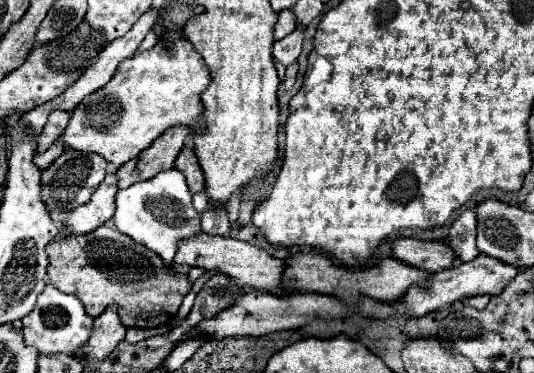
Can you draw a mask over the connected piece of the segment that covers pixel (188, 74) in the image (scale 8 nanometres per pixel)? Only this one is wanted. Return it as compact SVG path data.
M168 31L152 49L142 51L120 63L116 75L100 89L88 95L72 113L62 141L82 153L98 153L116 167L138 157L166 129L184 125L198 133L204 127L204 107L200 93L212 81L210 69L192 43Z

